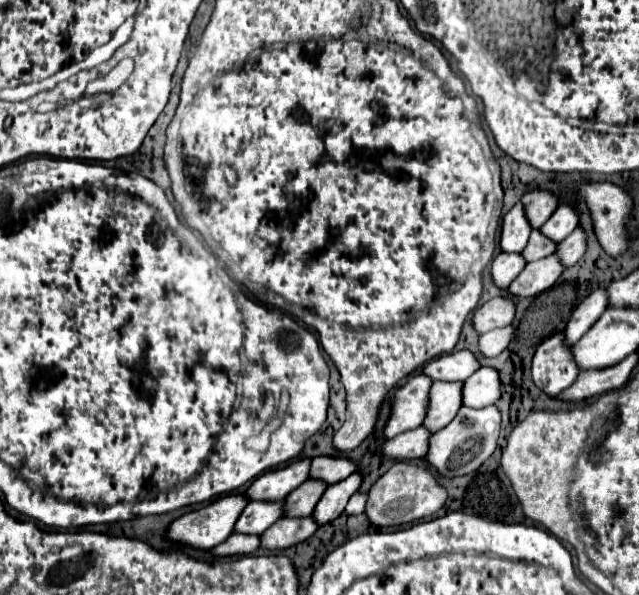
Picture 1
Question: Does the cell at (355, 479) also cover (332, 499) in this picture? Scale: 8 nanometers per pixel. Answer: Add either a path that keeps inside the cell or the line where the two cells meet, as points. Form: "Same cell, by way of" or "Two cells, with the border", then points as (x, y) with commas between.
Same cell, by way of (342, 486)

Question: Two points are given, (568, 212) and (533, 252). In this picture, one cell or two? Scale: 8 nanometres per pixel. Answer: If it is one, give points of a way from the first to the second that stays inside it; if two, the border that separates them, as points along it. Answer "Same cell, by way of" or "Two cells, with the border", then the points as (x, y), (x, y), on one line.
Two cells, with the border (539, 230), (539, 232), (544, 237), (547, 237), (548, 239), (550, 239), (550, 241), (553, 241), (557, 244)

